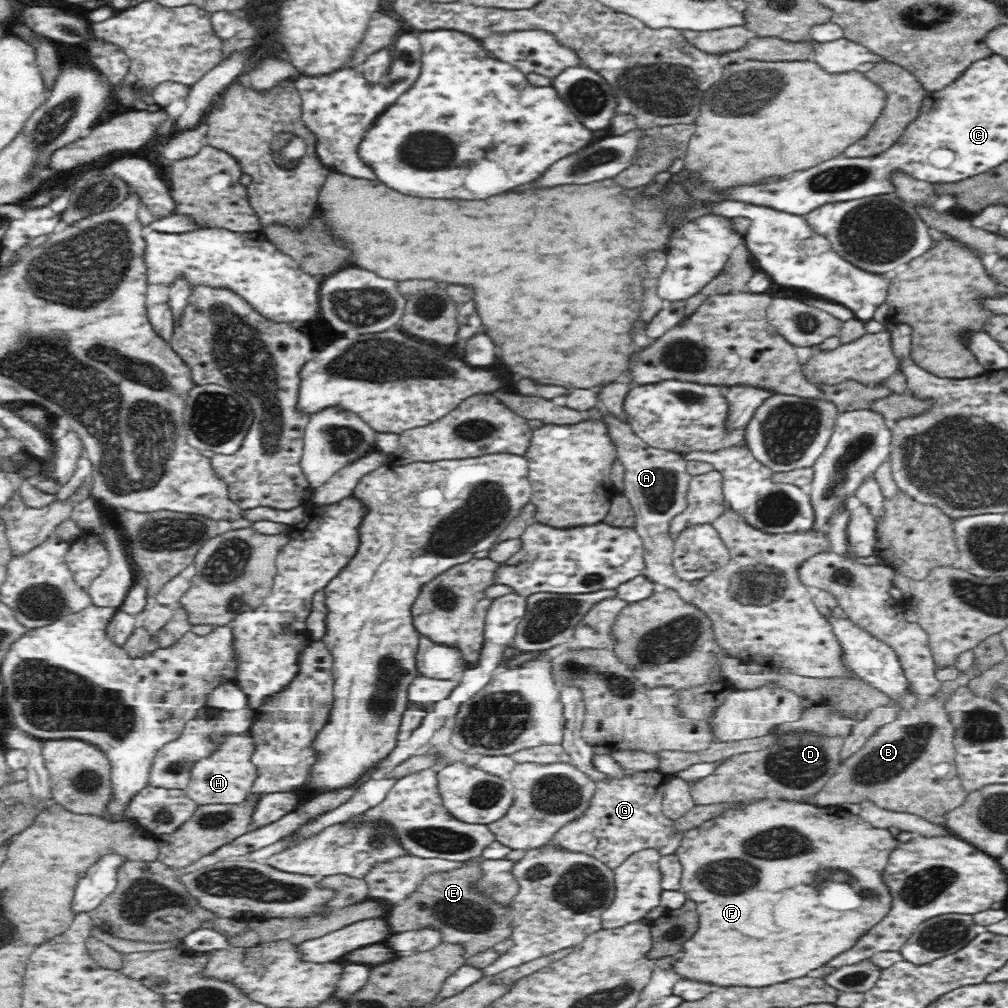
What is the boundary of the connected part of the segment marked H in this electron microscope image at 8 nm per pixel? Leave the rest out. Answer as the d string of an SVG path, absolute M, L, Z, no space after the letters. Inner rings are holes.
M250 732L228 737L217 737L221 742L219 750L201 759L191 771L191 782L185 789L187 798L190 798L198 806L210 804L230 804L242 805L249 798L251 786L258 776L258 771L250 758L254 752L254 741L250 737Z

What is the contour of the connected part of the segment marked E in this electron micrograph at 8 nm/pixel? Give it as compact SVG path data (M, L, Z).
M483 855L472 857L465 862L464 868L452 870L452 872L436 872L428 874L420 886L411 892L402 903L390 907L386 919L390 922L394 932L406 932L406 930L422 930L422 928L438 929L442 934L442 943L459 944L463 948L463 957L465 959L484 952L493 946L511 936L511 907L510 905L501 905L496 901L490 901L488 895L477 890L475 886L482 880L484 872L480 868L480 862L486 858Z

